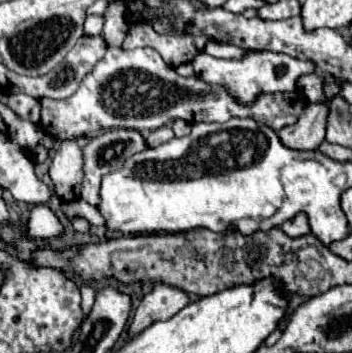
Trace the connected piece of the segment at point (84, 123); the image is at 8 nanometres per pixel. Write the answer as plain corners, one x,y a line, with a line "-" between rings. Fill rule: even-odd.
107,48
103,60
89,72
79,90
65,100
41,100
43,130
57,138
75,138
83,134
99,134
103,128
131,128
139,132
155,130
181,118
189,124
195,122
227,122
229,118
253,118
267,124
275,132
295,124
305,108
307,98
301,90
287,94
261,94
251,106
239,106
223,86
211,86
197,76
183,78
153,48

